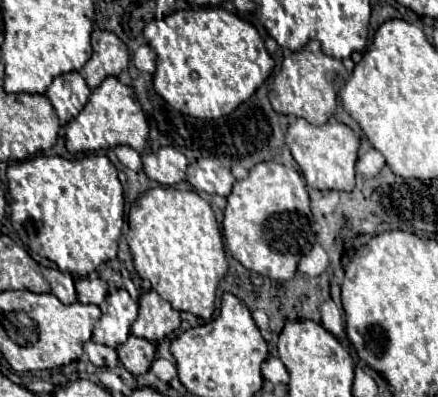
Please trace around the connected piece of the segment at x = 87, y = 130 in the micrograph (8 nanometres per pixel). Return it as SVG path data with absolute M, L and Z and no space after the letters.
M107 76L101 86L97 86L85 104L85 108L75 116L69 124L65 124L65 144L67 150L77 152L93 152L101 148L115 148L119 144L127 144L137 152L144 150L149 138L148 120L141 104L131 86L125 86L115 76Z

